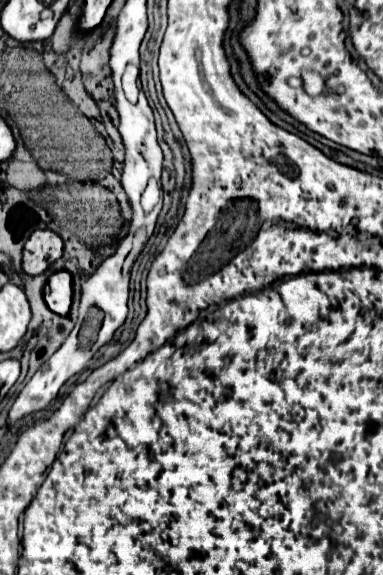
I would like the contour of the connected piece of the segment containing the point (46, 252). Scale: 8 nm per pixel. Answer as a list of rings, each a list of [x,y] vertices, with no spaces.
[[[34,230],[24,246],[22,270],[36,276],[48,270],[58,258],[62,258],[62,238],[52,230]]]

